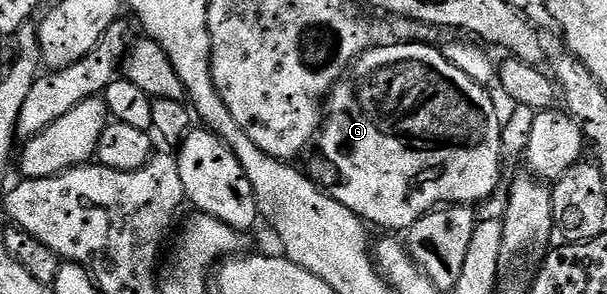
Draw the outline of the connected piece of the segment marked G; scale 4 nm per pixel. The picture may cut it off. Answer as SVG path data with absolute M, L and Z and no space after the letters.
M390 42L384 48L372 46L351 65L331 90L325 101L325 119L317 137L319 156L323 159L323 169L318 179L322 187L337 202L349 206L353 214L357 214L368 225L376 224L379 228L412 228L427 212L433 212L440 206L475 206L478 200L487 200L495 192L499 184L499 143L503 140L503 128L499 125L499 112L491 101L486 87L479 85L467 77L443 57L442 51L431 44L412 44L410 42Z

